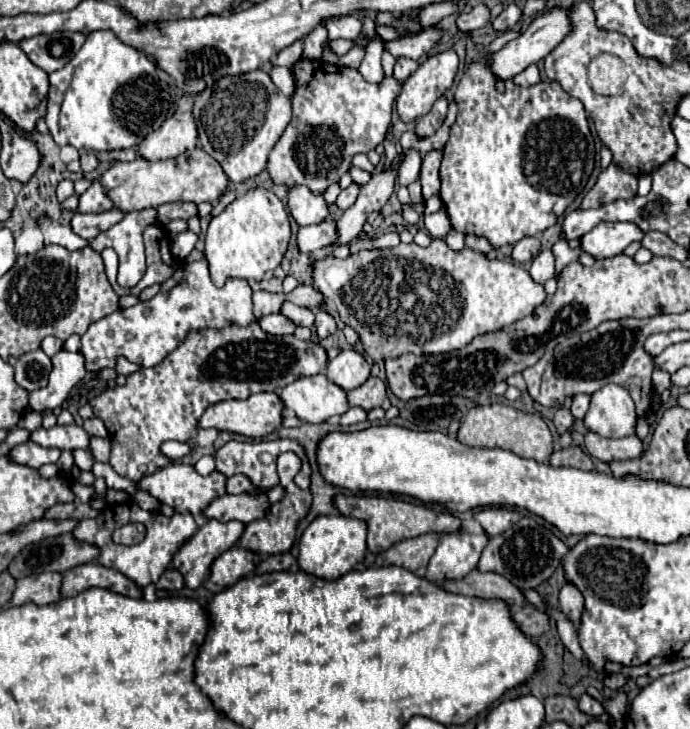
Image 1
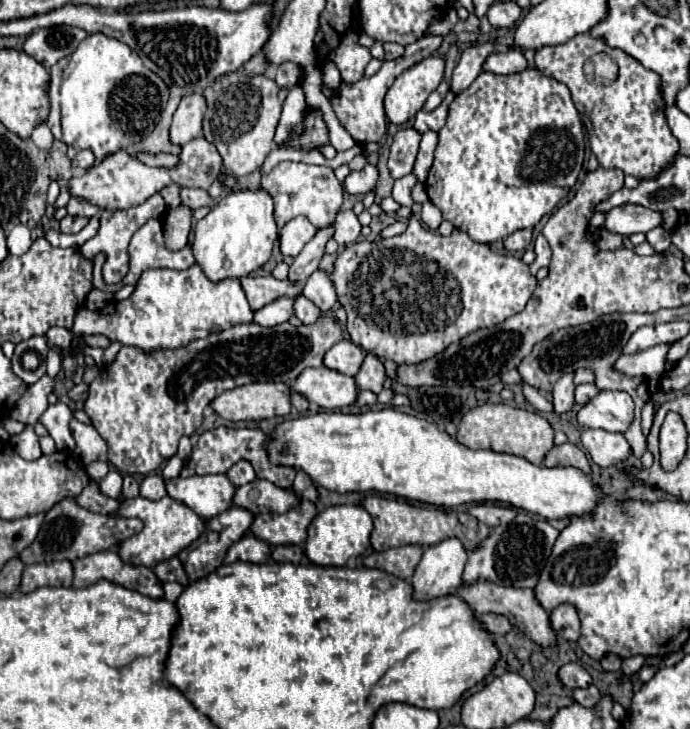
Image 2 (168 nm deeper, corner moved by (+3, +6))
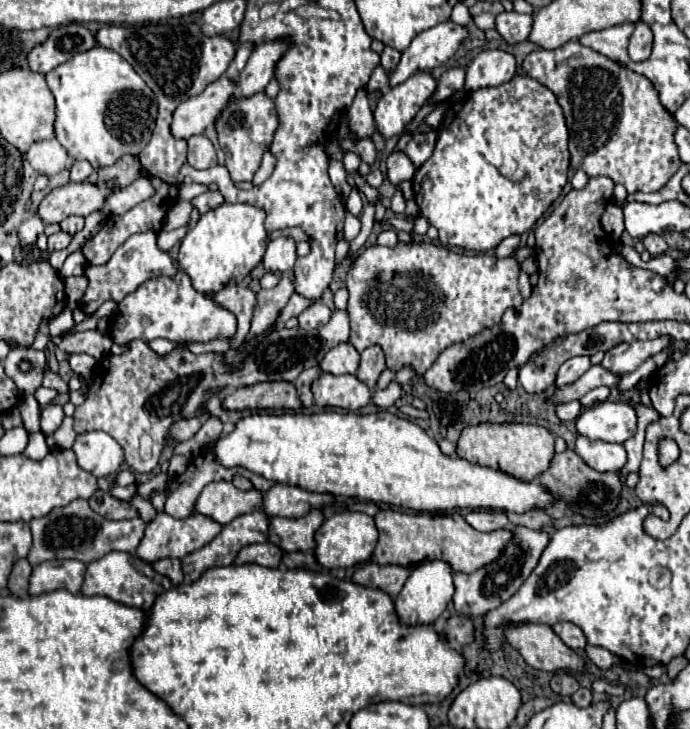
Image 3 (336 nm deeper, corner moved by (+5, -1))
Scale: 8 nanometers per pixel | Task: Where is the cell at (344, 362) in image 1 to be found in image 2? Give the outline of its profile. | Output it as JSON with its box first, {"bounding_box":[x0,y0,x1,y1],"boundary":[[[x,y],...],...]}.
{"bounding_box":[324,339,366,377],"boundary":[[[342,339],[326,353],[324,365],[328,369],[334,369],[334,371],[342,373],[342,375],[354,377],[358,373],[358,369],[362,367],[364,357],[366,357],[366,353],[358,345],[354,345],[352,341]]]}

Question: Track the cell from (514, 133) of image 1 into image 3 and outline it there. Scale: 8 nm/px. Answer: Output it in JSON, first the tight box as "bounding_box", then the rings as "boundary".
{"bounding_box":[412,74,568,252],"boundary":[[[516,74],[498,88],[470,92],[450,104],[438,128],[434,154],[412,178],[414,200],[420,214],[438,230],[438,240],[448,248],[486,252],[512,234],[524,234],[560,196],[568,180],[568,128],[556,96],[540,82]]]}

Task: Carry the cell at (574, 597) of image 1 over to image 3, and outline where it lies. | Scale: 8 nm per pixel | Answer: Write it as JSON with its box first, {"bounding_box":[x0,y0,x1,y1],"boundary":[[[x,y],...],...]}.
{"bounding_box":[554,622,586,650],"boundary":[[[558,622],[554,626],[554,632],[562,638],[562,642],[566,646],[570,646],[572,650],[582,650],[586,646],[586,638],[584,638],[584,632],[572,624],[572,622]]]}

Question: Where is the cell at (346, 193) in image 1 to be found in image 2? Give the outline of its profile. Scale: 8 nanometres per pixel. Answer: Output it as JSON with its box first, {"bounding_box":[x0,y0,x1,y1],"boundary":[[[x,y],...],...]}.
{"bounding_box":[342,165,378,195],"boundary":[[[366,165],[362,171],[352,171],[344,179],[342,187],[350,195],[364,195],[376,185],[376,181],[378,181],[378,169],[374,165]]]}

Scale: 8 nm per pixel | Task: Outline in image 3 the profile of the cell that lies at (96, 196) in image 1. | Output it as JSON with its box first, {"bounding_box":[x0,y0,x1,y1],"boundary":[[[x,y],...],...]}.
{"bounding_box":[60,216,84,236],"boundary":[[[68,216],[66,220],[60,222],[60,228],[62,228],[64,232],[72,234],[72,236],[74,236],[76,232],[80,232],[82,226],[84,226],[84,218],[82,218],[82,216]]]}

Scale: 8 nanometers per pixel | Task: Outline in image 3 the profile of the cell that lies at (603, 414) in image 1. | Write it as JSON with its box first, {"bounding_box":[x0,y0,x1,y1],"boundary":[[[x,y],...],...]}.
{"bounding_box":[576,402,636,442],"boundary":[[[600,402],[576,418],[582,436],[602,442],[626,442],[636,434],[636,412],[626,402]]]}

